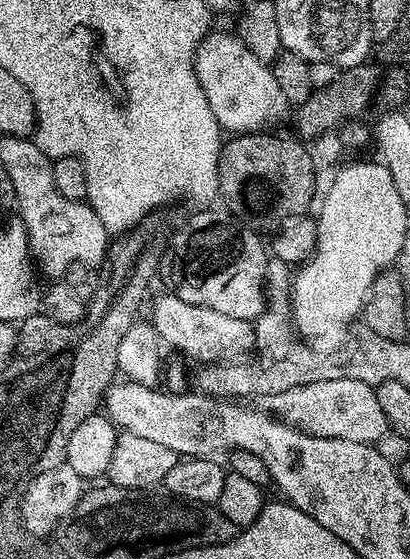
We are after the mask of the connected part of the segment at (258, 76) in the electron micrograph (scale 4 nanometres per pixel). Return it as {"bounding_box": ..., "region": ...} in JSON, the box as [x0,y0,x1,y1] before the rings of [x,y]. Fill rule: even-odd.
{"bounding_box":[194,31,282,132],"region":[[[216,31],[203,34],[194,49],[194,76],[198,82],[197,90],[200,92],[201,98],[206,99],[208,109],[212,109],[212,117],[216,117],[219,128],[223,132],[257,132],[261,128],[258,126],[273,113],[274,106],[282,99],[280,89],[276,85],[274,72],[266,62],[252,53],[245,41],[237,34],[229,35],[226,31]]]}

